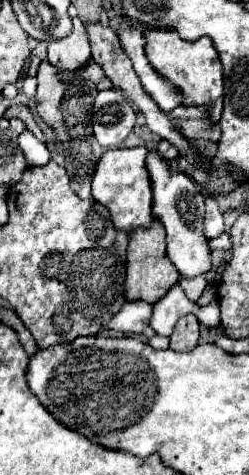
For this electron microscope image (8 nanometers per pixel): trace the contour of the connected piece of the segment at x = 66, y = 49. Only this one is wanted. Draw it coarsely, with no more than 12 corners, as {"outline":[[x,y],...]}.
{"outline":[[73,18],[73,32],[47,44],[59,70],[81,70],[91,62],[85,26]]}

